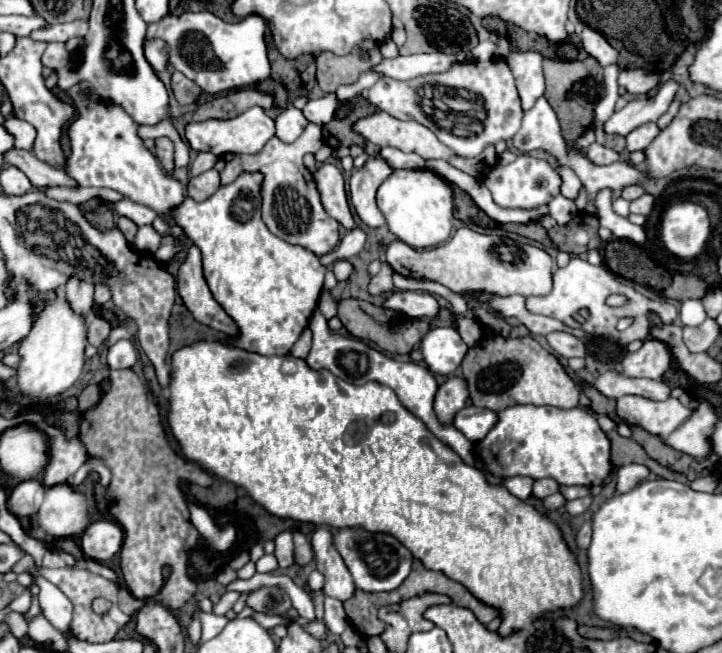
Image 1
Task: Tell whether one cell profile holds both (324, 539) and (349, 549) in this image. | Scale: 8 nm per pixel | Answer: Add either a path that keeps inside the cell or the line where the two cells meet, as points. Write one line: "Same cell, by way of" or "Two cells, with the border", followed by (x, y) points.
Two cells, with the border (334, 530), (334, 544), (338, 552), (340, 552), (340, 556), (344, 559), (350, 574), (353, 576), (355, 589)

